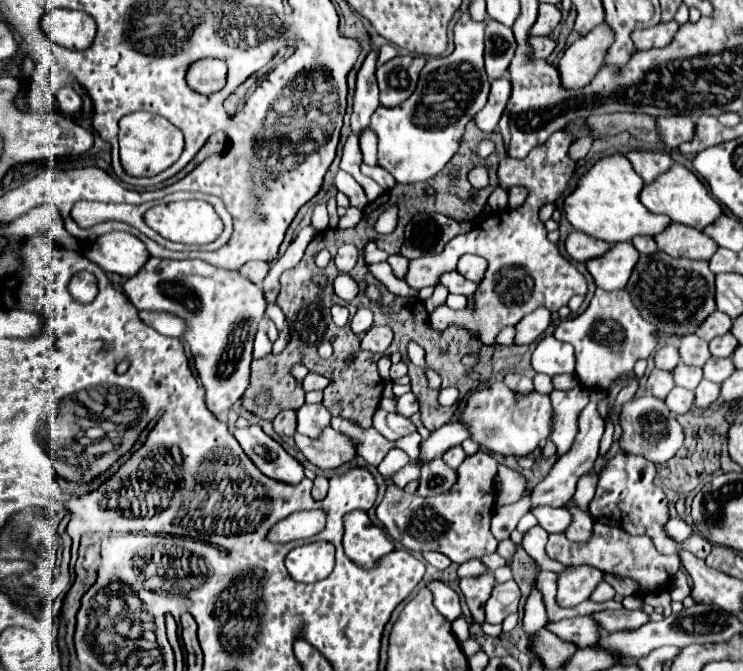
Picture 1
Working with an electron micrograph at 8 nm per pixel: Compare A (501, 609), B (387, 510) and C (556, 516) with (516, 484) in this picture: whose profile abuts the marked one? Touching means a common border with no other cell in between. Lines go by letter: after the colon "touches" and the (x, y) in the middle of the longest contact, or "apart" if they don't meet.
A: apart
B: touches (497, 484)
C: apart

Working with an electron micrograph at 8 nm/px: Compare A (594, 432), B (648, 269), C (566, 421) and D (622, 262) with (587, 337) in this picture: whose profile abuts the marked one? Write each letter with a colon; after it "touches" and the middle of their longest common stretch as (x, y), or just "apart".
A: touches (599, 390)
B: touches (640, 311)
C: touches (584, 387)
D: touches (610, 290)

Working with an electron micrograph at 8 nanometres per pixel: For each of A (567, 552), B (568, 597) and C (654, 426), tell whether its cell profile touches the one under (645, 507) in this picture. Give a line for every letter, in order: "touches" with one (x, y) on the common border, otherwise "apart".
A: touches (636, 535)
B: apart
C: touches (643, 457)

